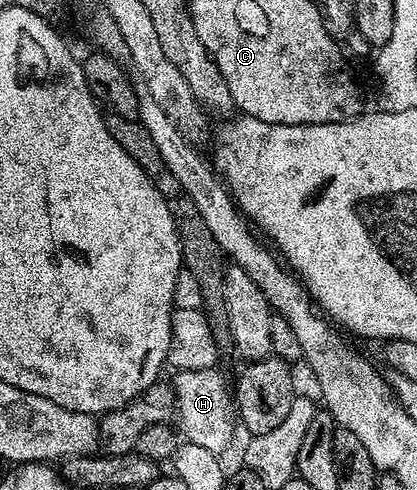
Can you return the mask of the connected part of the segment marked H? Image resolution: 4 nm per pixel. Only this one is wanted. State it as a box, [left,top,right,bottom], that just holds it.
[172,367,236,454]

